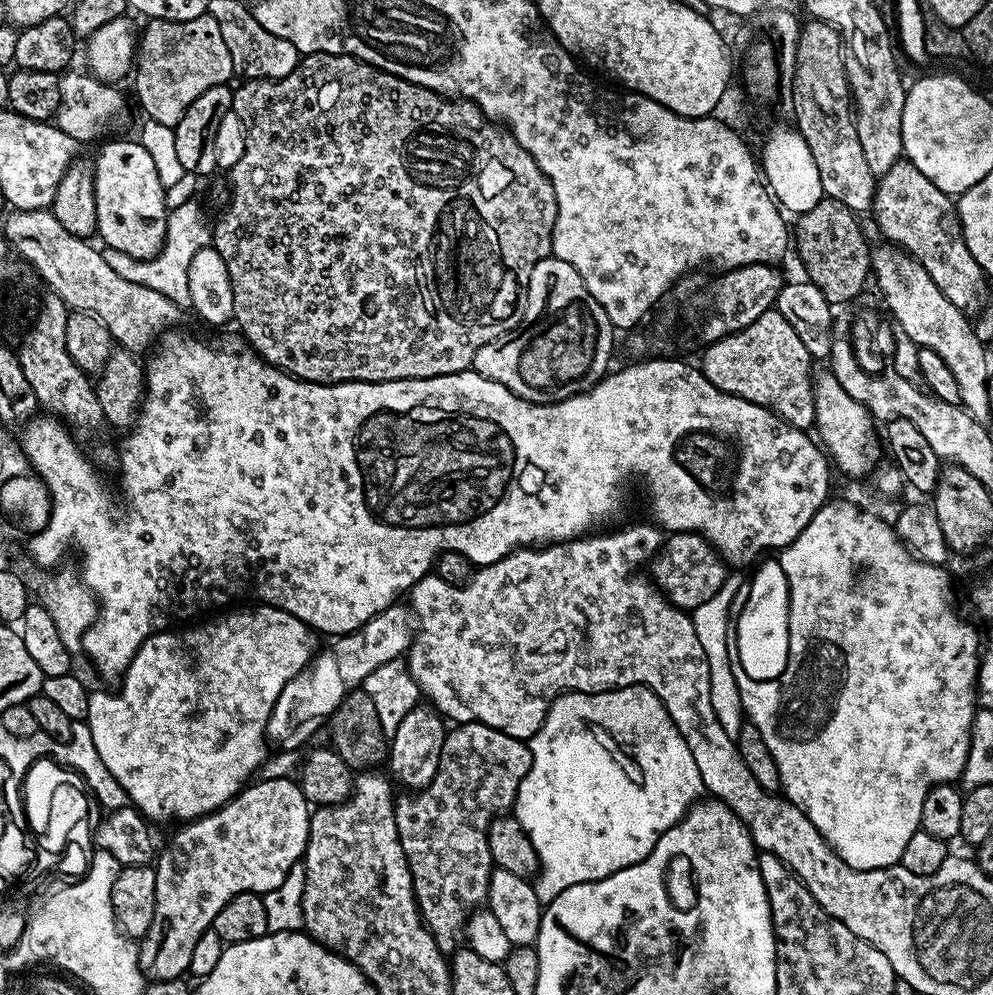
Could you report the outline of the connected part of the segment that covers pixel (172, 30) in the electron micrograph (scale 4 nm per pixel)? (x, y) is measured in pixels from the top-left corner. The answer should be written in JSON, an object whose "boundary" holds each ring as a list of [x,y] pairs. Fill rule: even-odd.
{"boundary":[[[207,14],[189,21],[149,19],[145,24],[134,61],[136,96],[147,119],[175,128],[194,98],[206,94],[210,86],[228,84],[233,79],[230,50],[226,50],[222,26]]]}

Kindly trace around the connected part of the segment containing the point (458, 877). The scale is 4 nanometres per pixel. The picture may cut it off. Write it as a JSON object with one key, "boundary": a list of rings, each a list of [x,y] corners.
{"boundary":[[[462,724],[453,727],[447,733],[444,744],[443,760],[440,763],[440,769],[432,784],[427,788],[417,791],[415,794],[406,794],[410,796],[399,797],[398,800],[398,823],[400,826],[400,841],[402,842],[402,850],[408,859],[408,865],[412,871],[412,885],[416,890],[416,902],[420,905],[420,915],[423,916],[425,925],[432,936],[438,942],[440,951],[445,954],[452,954],[461,947],[460,939],[463,941],[466,936],[466,929],[469,917],[477,911],[487,901],[488,887],[492,878],[492,855],[490,854],[490,842],[488,841],[488,828],[491,827],[493,820],[497,819],[501,814],[507,813],[509,809],[515,805],[516,795],[520,789],[520,783],[526,778],[526,774],[532,768],[532,751],[528,748],[527,743],[518,738],[510,738],[510,734],[506,734],[497,728],[491,728],[485,724]]]}

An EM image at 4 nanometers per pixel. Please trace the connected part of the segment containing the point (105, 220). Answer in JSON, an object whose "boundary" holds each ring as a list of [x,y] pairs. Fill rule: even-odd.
{"boundary":[[[112,140],[95,157],[96,194],[97,194],[97,226],[98,236],[105,241],[107,247],[122,250],[122,254],[130,254],[136,260],[149,260],[162,250],[166,238],[170,203],[164,195],[166,189],[158,176],[158,169],[147,150],[132,140]]]}

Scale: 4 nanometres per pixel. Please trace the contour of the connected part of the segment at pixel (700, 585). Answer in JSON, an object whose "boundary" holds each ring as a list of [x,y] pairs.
{"boundary":[[[674,532],[650,561],[650,579],[676,608],[693,610],[722,590],[726,561],[698,532]]]}

